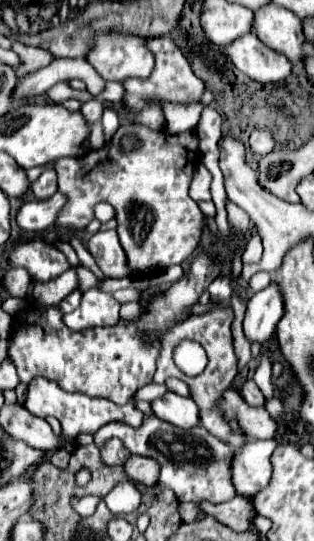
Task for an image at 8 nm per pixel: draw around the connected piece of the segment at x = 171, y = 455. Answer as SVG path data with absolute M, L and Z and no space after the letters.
M150 415L144 419L140 429L132 429L126 423L108 423L94 433L94 443L104 445L112 437L118 437L130 453L156 459L162 467L158 483L170 487L176 493L178 501L208 501L216 505L234 497L234 485L230 479L230 461L234 459L234 449L218 437L214 437L202 425L192 427L190 431L182 431Z

